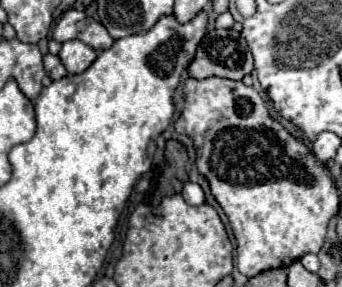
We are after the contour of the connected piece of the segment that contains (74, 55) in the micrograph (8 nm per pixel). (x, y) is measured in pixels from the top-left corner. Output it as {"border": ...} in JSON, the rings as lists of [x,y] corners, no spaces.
{"border":[[[69,40],[61,46],[59,58],[67,68],[67,74],[81,74],[93,64],[93,60],[97,58],[97,52],[81,40]]]}

